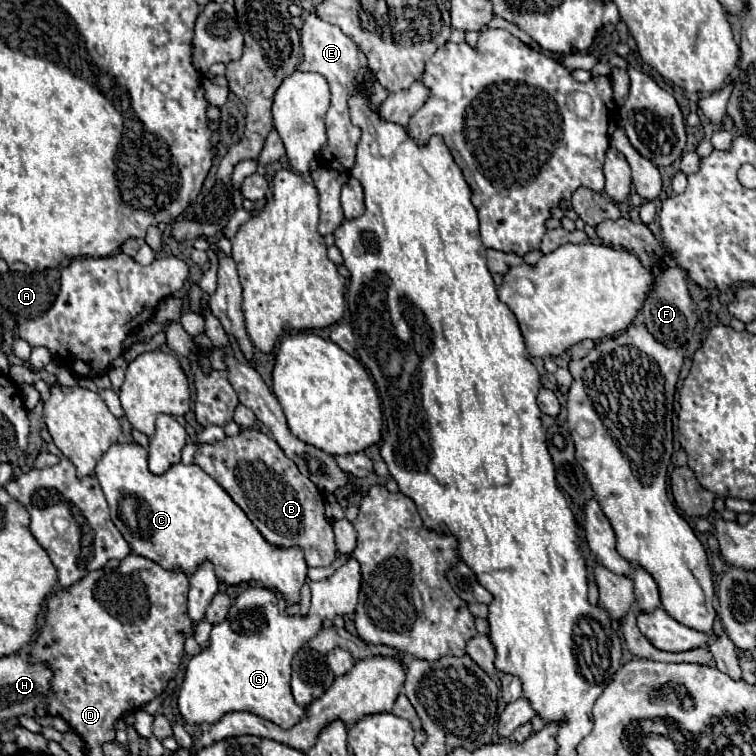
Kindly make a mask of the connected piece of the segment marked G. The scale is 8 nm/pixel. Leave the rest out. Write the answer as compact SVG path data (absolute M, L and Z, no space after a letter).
M355 557L347 559L329 579L323 579L319 583L311 583L311 609L307 617L283 617L277 609L275 591L259 585L247 587L231 605L231 619L227 619L219 625L213 625L211 631L211 645L209 649L201 651L199 655L191 657L183 685L179 689L179 711L187 723L215 723L229 711L249 711L255 713L267 721L273 721L275 725L283 729L295 727L299 721L305 719L305 709L295 703L289 687L291 677L291 659L299 651L301 645L305 645L317 631L321 629L323 619L333 619L335 615L347 615L353 613L357 607L357 595L361 589L361 565Z

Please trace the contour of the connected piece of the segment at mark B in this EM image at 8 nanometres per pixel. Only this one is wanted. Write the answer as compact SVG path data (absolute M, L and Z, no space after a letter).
M241 429L241 433L235 437L225 437L217 443L201 443L195 451L195 463L231 495L231 499L245 511L245 515L269 543L277 547L299 545L305 551L309 567L325 567L337 559L335 537L331 523L325 519L321 491L317 491L317 487L313 487L313 483L309 483L309 479L297 471L297 465L281 451L281 447L277 447L273 437L259 429Z

